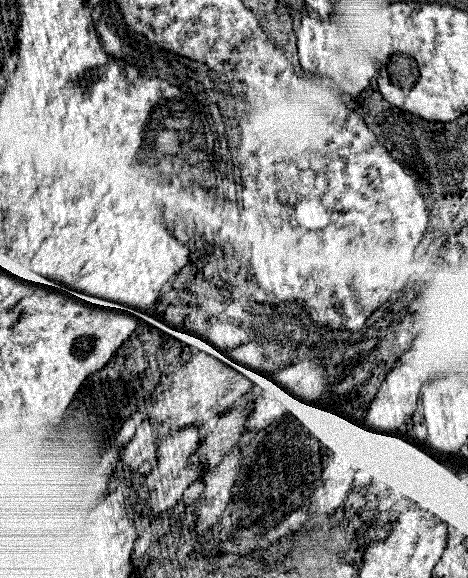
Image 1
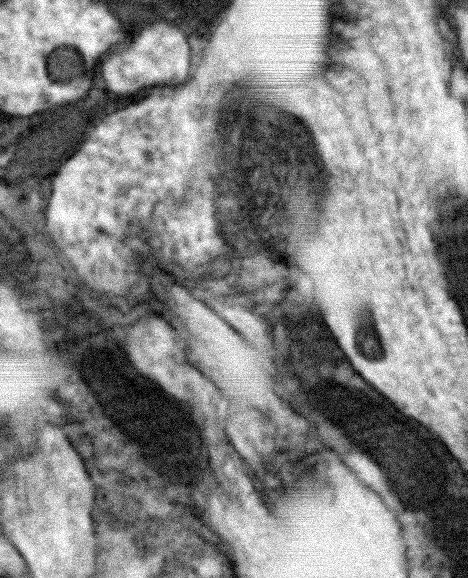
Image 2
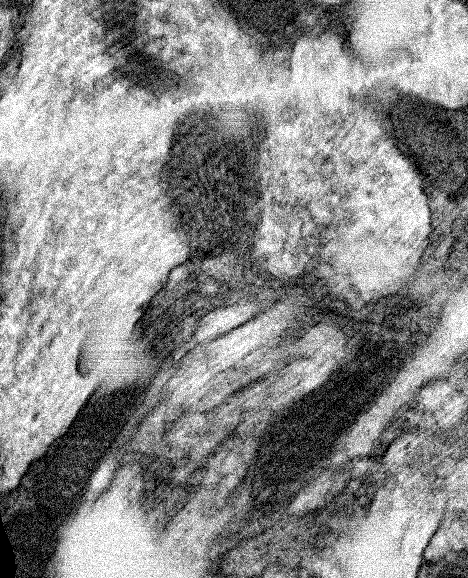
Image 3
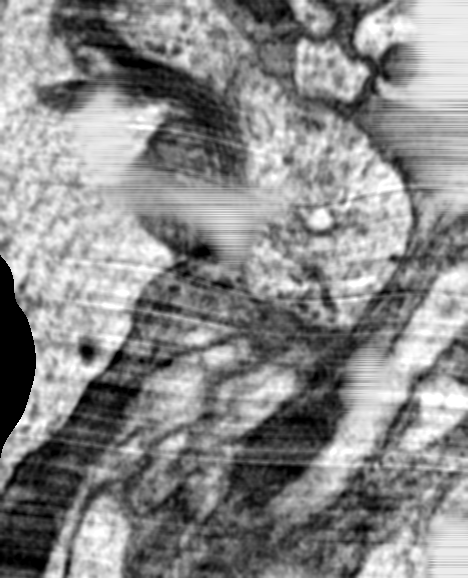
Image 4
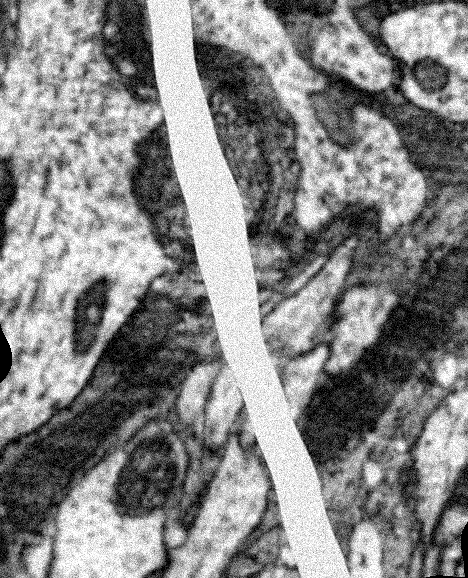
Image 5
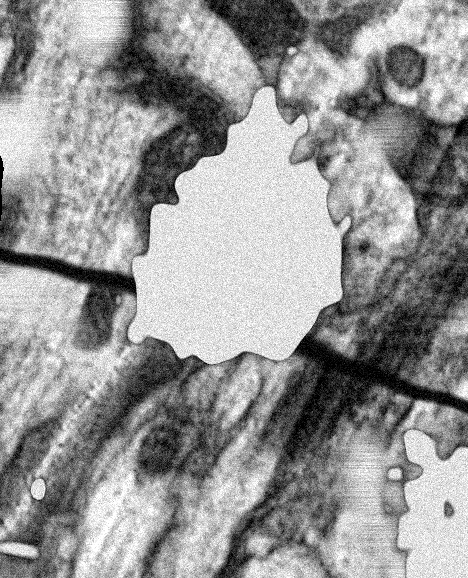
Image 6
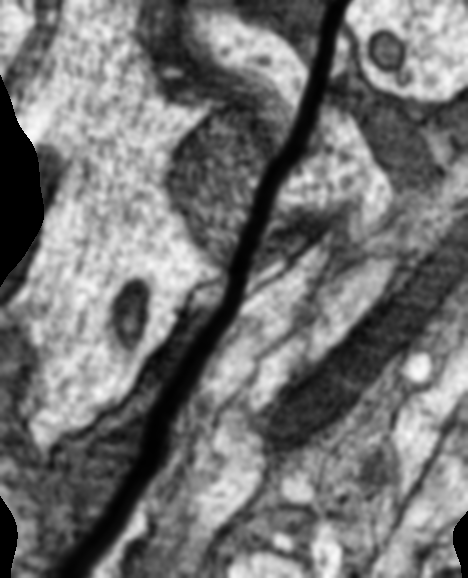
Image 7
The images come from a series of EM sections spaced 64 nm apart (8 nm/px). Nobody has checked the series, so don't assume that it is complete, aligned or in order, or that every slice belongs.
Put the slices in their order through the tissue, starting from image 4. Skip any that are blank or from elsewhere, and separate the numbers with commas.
4, 1, 3, 2, 6, 5, 7

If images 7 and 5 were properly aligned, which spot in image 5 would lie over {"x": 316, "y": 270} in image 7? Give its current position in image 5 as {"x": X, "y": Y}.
{"x": 353, "y": 261}

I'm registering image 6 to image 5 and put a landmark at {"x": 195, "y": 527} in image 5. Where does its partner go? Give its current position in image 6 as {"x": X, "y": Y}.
{"x": 209, "y": 486}

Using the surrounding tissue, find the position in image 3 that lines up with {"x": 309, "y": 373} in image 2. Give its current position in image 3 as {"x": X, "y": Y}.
{"x": 144, "y": 373}

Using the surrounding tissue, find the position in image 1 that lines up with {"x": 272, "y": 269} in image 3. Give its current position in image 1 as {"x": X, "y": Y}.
{"x": 274, "y": 280}

